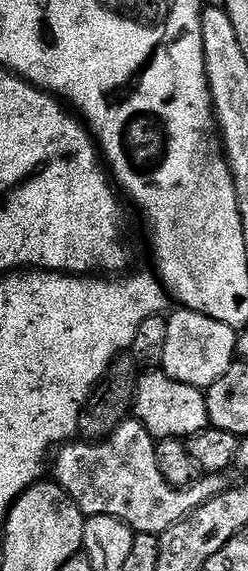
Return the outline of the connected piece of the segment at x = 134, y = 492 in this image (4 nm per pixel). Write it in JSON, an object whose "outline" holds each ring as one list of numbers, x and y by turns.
{"outline":[[136,418,123,421,105,440,66,443,56,449,56,456,57,465,54,468,52,465,51,468,52,479,76,502,86,518,95,515,109,515,111,518,124,522,135,533,146,532,155,537,160,537,161,533,167,531,172,524,179,522,199,506,203,506,203,502,225,491,227,487,226,477,221,474,202,475,200,480,187,485,186,488,171,487,167,478,159,474,159,462,153,435]]}

